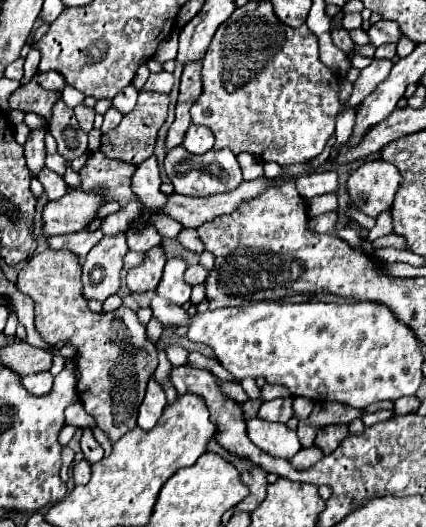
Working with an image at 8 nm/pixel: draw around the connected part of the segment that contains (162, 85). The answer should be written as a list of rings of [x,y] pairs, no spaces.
[[[161,71],[157,75],[149,75],[149,79],[147,79],[147,83],[145,83],[143,89],[147,89],[147,91],[159,91],[159,93],[169,93],[171,87],[173,87],[173,75]]]

